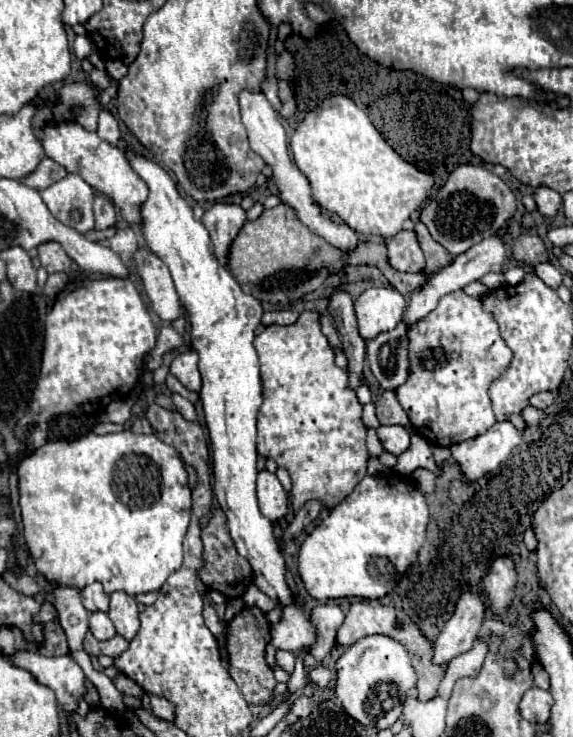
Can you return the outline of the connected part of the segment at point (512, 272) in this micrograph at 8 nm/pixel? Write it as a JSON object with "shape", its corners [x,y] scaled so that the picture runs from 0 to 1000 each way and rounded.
{"shape":[[[890,362],[890,365],[880,370],[887,387],[904,387],[904,384],[911,384],[914,373],[918,373],[918,365],[914,365],[914,362]]]}

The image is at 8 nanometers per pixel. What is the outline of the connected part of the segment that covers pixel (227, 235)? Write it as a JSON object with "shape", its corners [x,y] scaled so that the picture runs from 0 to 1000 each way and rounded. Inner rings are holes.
{"shape":[[[373,275],[366,284],[356,286],[353,300],[360,311],[370,316],[370,330],[380,354],[394,360],[401,330],[422,311],[429,300],[429,286],[408,275]]]}

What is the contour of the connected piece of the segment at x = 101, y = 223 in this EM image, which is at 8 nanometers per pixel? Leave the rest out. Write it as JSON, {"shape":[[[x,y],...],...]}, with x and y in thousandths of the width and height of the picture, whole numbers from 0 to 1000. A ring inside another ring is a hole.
{"shape":[[[168,265],[164,294],[168,294],[168,311],[185,311],[185,308],[195,308],[202,303],[199,275],[185,265]]]}

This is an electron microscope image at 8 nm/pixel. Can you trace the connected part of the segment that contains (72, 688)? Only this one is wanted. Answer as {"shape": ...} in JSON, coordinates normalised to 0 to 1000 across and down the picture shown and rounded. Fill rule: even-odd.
{"shape":[[[35,883],[10,894],[24,897],[24,902],[31,902],[38,908],[49,908],[73,929],[84,929],[98,940],[101,954],[119,967],[133,965],[136,948],[150,943],[150,932],[147,932],[150,919],[122,889],[77,891],[70,886]]]}

